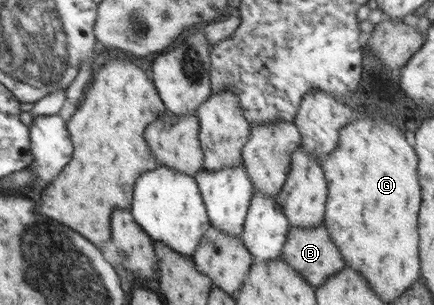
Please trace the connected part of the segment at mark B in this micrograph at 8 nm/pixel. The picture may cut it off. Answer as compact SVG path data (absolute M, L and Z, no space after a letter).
M324 226L290 229L281 259L297 270L314 288L318 288L326 276L338 272L344 266Z

